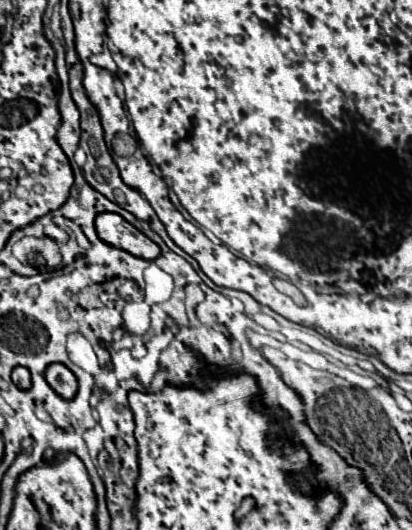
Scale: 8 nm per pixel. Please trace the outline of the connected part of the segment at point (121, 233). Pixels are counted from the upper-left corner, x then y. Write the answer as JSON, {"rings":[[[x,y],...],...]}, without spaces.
{"rings":[[[101,212],[95,218],[95,228],[99,238],[111,246],[119,246],[133,256],[155,260],[161,254],[161,248],[149,240],[141,230],[137,230],[133,224],[129,224],[123,216],[117,212]]]}

